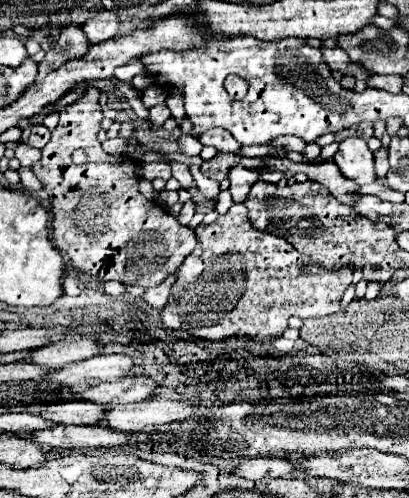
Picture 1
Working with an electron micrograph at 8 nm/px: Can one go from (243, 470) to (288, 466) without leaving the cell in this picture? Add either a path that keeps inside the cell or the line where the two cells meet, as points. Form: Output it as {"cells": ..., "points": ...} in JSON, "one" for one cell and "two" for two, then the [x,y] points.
{"cells":"one","points":[[273,464]]}

